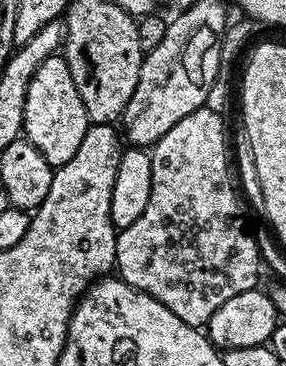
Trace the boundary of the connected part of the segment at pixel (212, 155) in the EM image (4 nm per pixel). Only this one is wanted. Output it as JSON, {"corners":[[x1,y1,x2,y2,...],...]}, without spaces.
{"corners":[[205,106,162,134,159,142,150,149,150,202,146,202,146,210,142,210,132,225,119,229,116,234,115,271,119,279,134,286,134,290,150,294,150,298,158,298,166,310,171,310,191,328,198,329,203,329,210,314,229,298,234,298,234,294,242,294,261,283,259,246,240,213,242,200,230,167,230,136,226,128,224,132,224,119,221,113]]}

